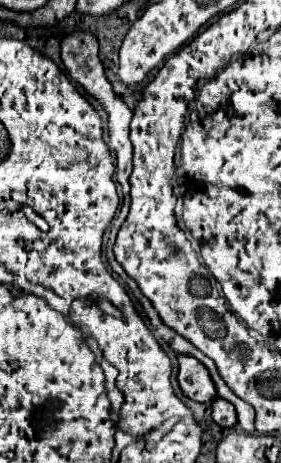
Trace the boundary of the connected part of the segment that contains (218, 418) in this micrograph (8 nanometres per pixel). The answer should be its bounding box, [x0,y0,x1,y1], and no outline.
[212,398,236,430]

